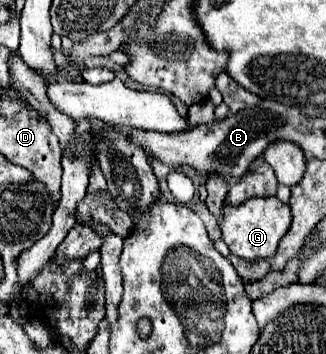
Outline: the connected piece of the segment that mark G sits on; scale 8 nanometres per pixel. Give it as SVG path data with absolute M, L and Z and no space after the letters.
M250 198L240 206L224 206L224 218L220 224L222 238L228 244L230 252L238 258L256 262L264 258L272 258L278 250L280 240L288 232L292 222L292 212L288 204L282 204L274 198Z

